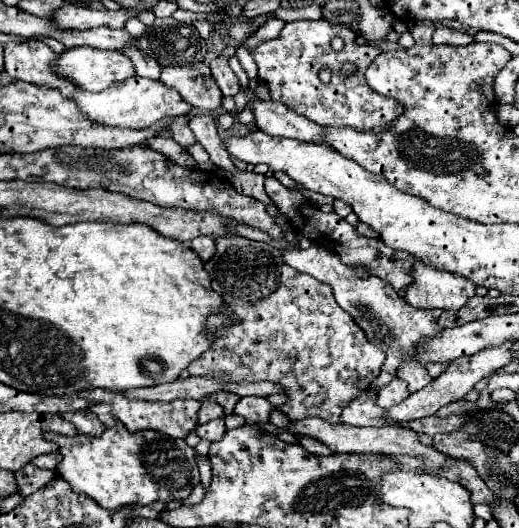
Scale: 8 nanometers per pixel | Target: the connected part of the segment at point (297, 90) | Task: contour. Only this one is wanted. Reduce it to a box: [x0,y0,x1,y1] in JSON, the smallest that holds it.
[253,20,403,134]

